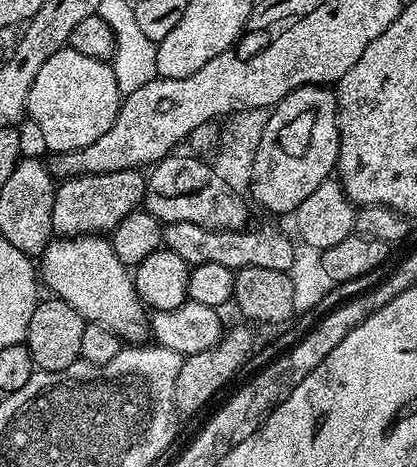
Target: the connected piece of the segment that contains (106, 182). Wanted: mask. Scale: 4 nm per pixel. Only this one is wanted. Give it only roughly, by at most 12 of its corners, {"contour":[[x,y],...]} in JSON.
{"contour":[[145,173],[71,176],[54,194],[60,238],[111,234],[143,205]]}

